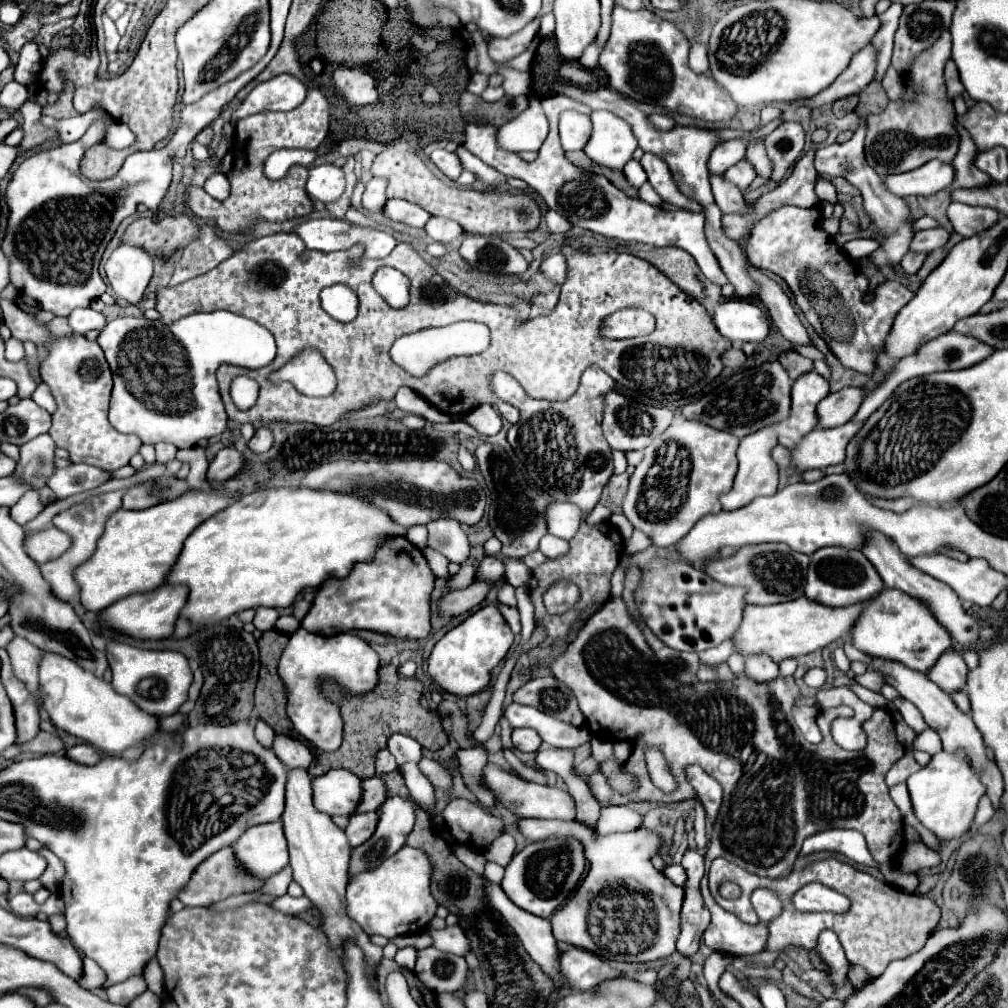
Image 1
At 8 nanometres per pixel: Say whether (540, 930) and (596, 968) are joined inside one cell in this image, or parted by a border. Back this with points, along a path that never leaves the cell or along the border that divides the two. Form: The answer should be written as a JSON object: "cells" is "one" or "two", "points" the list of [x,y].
{"cells":"two","points":[[561,949],[558,955],[560,973],[561,976],[564,978],[564,981],[569,985],[569,989]]}

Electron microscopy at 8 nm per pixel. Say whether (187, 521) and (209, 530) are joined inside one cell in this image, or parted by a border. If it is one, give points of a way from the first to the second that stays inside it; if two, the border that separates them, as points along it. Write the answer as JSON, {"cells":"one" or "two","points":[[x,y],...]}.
{"cells":"two","points":[[176,560],[182,552],[184,541],[188,538],[188,535],[200,523],[207,521],[212,515],[216,515],[216,513],[225,509],[232,501]]}

